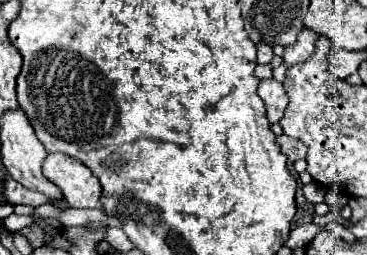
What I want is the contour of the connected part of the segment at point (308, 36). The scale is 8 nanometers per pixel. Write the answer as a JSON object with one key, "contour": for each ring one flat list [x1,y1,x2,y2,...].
{"contour":[[303,28,301,34,297,36,297,42,287,46,285,48,285,56,283,56,283,62,287,66,293,66,297,62,305,62,313,52,315,52,315,42,317,42,319,34,309,30,309,28]]}

